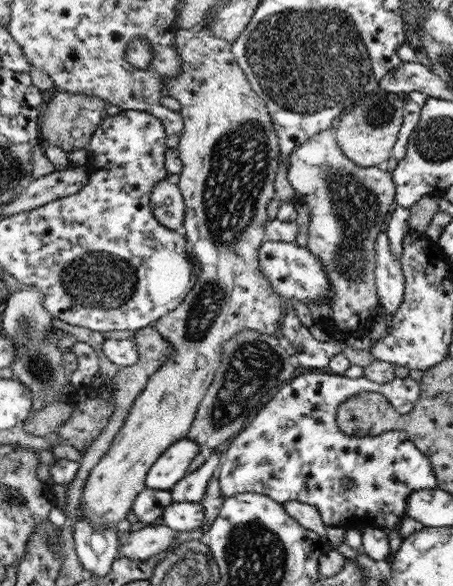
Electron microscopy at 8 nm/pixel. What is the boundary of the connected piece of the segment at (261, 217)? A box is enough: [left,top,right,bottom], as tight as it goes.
[79,26,285,527]

